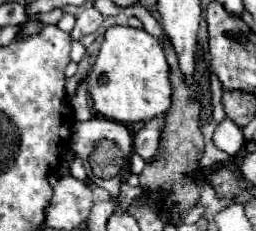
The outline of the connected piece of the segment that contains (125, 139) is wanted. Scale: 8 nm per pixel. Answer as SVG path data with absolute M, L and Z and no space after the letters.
M93 117L87 123L75 123L73 125L73 135L71 135L71 151L83 159L83 165L87 157L91 155L93 147L101 139L111 139L119 145L121 153L125 159L131 157L133 153L133 135L123 123L115 123L111 119L103 117Z

